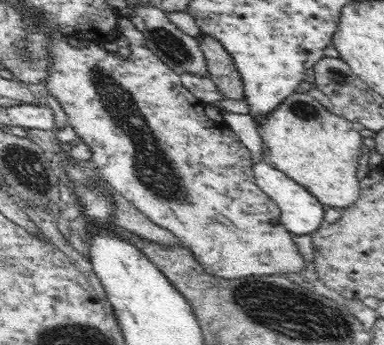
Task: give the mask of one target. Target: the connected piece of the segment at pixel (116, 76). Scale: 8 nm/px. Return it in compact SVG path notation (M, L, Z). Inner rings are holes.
M120 16L117 31L132 45L130 59L108 55L98 43L86 43L86 49L74 49L52 24L45 35L46 87L64 107L68 123L78 129L82 142L90 145L92 161L101 179L148 219L174 234L210 274L232 280L252 274L284 276L284 273L304 271L308 261L296 248L293 233L280 222L282 212L278 204L256 183L250 150L240 143L226 122L215 122L206 116L204 101L182 85L180 76L162 63L146 45L143 32L135 29L127 17Z

